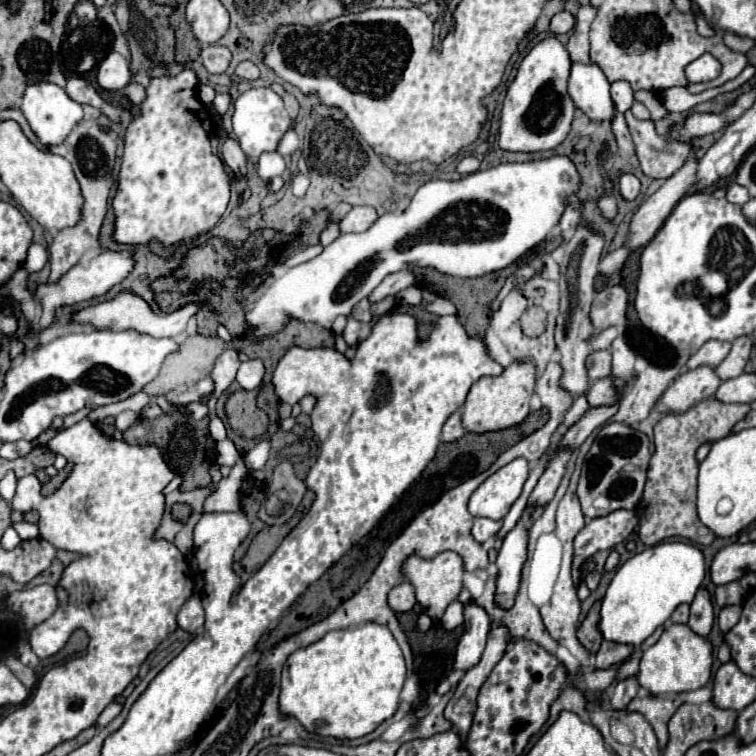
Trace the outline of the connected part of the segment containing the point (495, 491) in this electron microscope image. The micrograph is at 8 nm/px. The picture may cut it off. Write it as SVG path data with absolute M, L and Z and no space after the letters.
M518 457L490 475L470 497L468 511L474 517L502 519L512 503L520 497L522 487L528 479L528 461Z

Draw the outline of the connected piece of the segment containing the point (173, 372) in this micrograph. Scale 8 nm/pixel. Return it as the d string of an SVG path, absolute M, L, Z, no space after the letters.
M188 335L180 349L164 359L158 377L150 381L144 391L156 397L166 395L170 389L182 383L200 381L212 371L212 365L216 357L224 351L224 345L226 343L220 341L218 335Z

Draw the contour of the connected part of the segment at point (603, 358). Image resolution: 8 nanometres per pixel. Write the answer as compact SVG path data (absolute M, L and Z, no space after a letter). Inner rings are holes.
M594 351L590 353L590 359L586 359L586 367L592 381L606 379L606 375L612 373L612 355L608 351Z

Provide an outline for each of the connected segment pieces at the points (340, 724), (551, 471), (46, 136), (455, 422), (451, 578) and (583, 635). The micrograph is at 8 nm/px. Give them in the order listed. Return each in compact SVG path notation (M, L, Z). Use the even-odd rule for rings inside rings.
M362 623L358 627L330 631L316 643L302 647L288 657L282 669L278 709L282 717L296 717L310 733L336 739L358 739L372 733L384 719L396 713L404 679L404 657L392 633L378 623Z
M558 451L554 455L554 459L550 461L550 465L542 473L542 477L538 479L538 485L530 493L528 507L530 507L530 503L534 503L534 507L548 505L548 501L554 497L554 493L558 489L558 483L560 483L562 475L564 475L564 469L566 469L568 459L570 459L570 451Z
M46 81L26 85L22 99L20 99L20 109L44 145L62 143L66 139L66 135L72 131L72 127L82 121L82 105L72 101L62 87L58 87L54 83L46 83Z
M456 411L456 413L452 413L450 415L450 419L444 423L444 429L442 429L442 441L446 441L446 443L450 443L450 441L456 441L456 439L460 439L466 431L464 431L464 427L462 427L462 423L460 423L460 411Z
M444 551L440 555L436 555L434 559L422 559L418 555L408 555L402 563L402 575L406 581L410 581L414 585L416 591L416 601L420 603L420 607L432 617L432 619L440 619L446 611L446 607L458 597L460 589L462 589L462 577L464 577L464 569L462 569L462 559L452 553L452 551Z
M596 601L596 603L592 605L592 609L588 611L586 619L582 621L582 625L580 625L580 629L578 629L578 639L580 639L580 643L582 643L588 651L594 651L594 647L596 647L596 643L598 643L598 637L600 637L600 643L602 643L602 635L600 635L600 631L596 629L596 625L598 625L598 611L600 611L600 601Z

